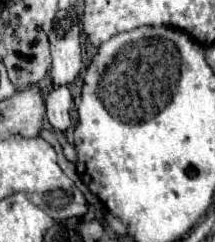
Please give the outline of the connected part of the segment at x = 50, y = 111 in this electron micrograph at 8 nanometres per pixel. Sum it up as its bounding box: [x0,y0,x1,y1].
[46,86,72,130]

